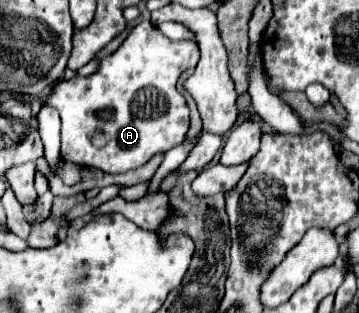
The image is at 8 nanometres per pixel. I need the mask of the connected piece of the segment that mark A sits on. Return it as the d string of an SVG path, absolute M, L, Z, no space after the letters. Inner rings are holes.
M149 19L139 21L121 43L121 47L109 57L101 59L99 71L89 77L75 75L69 81L57 81L51 89L51 95L42 105L55 107L61 115L61 157L81 167L97 167L105 173L125 173L147 163L155 153L167 151L183 143L189 129L189 105L185 97L177 91L177 81L183 71L195 67L199 53L193 49L193 41L169 41L159 27ZM95 137L103 137L99 145L93 143Z

